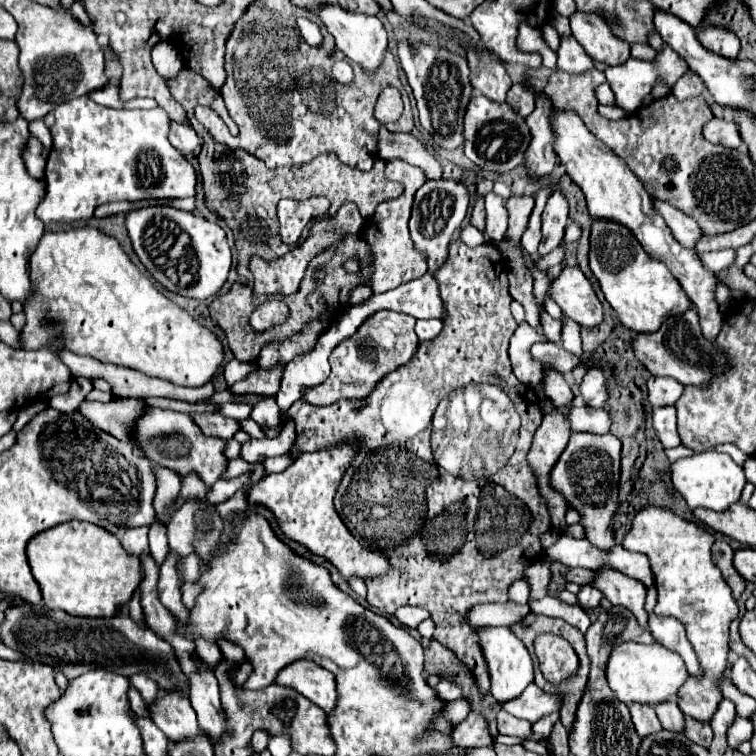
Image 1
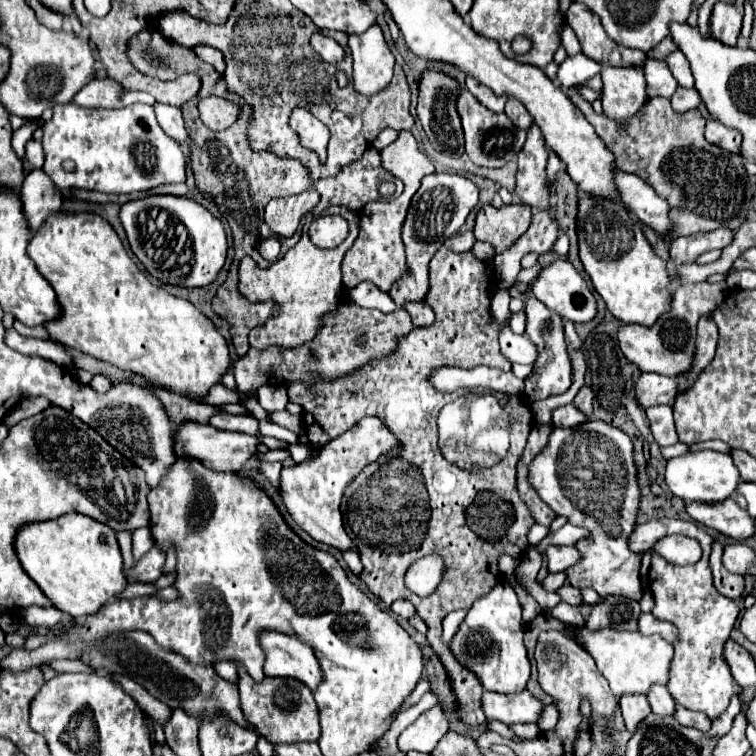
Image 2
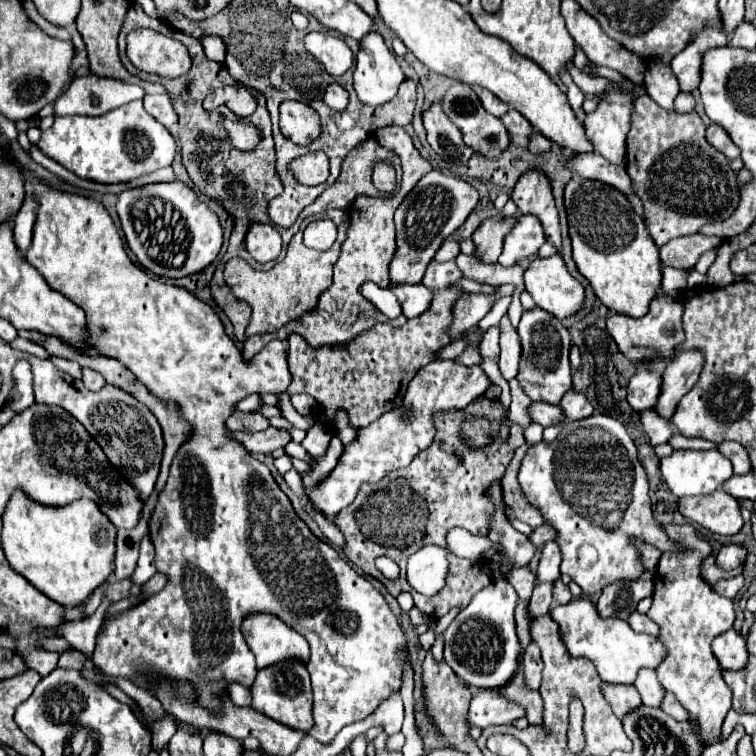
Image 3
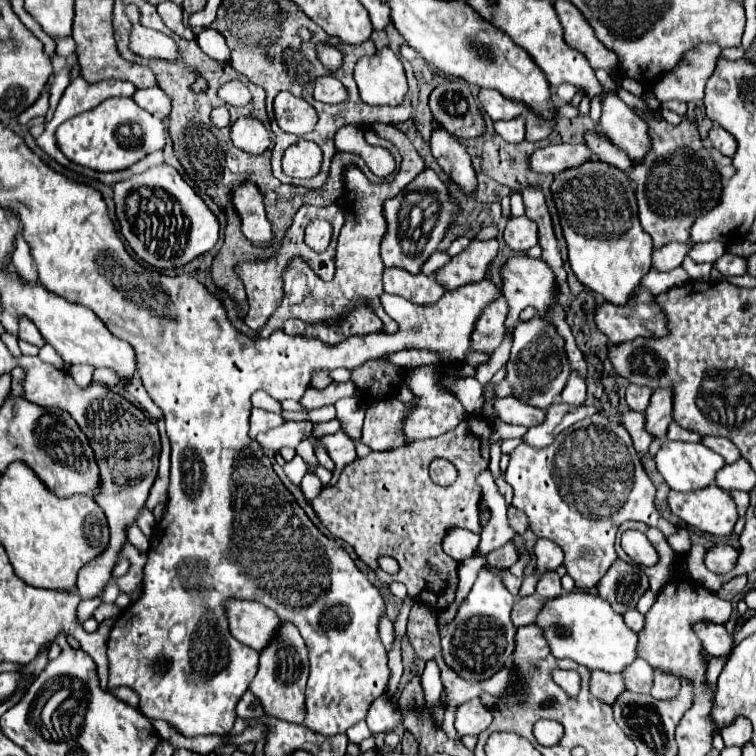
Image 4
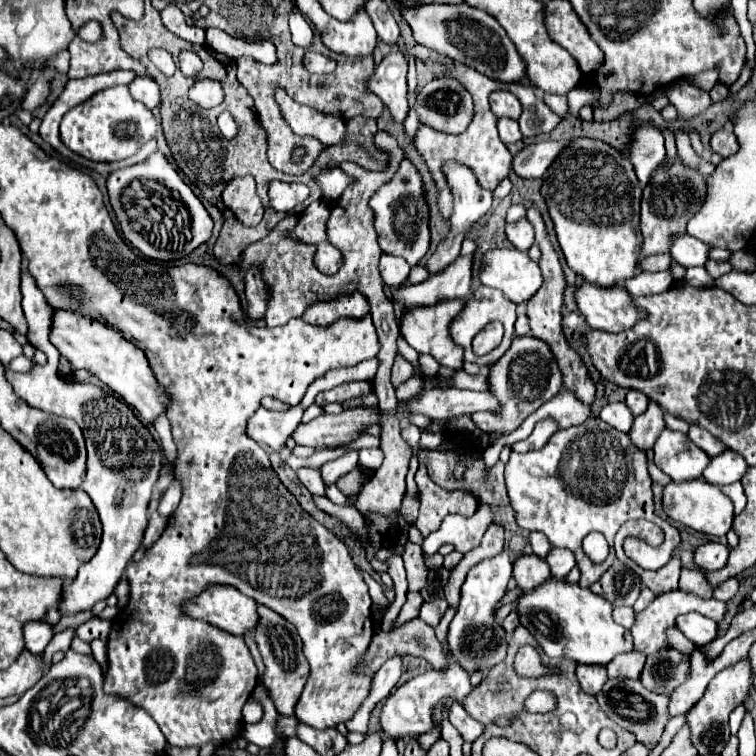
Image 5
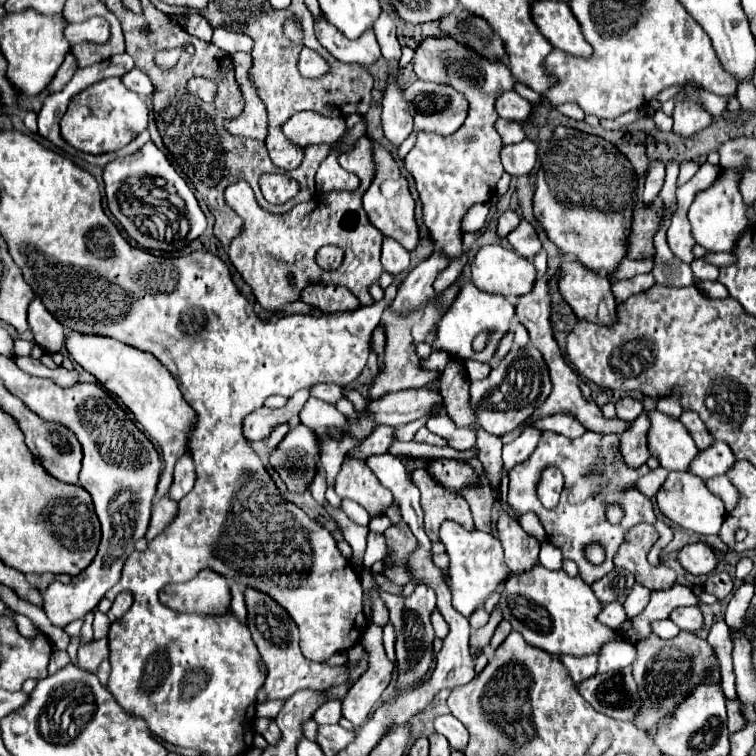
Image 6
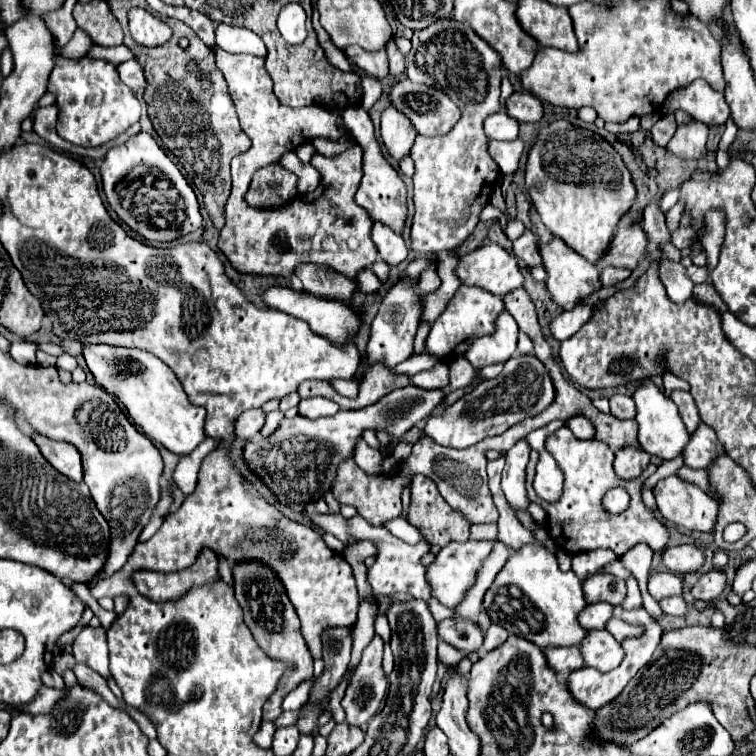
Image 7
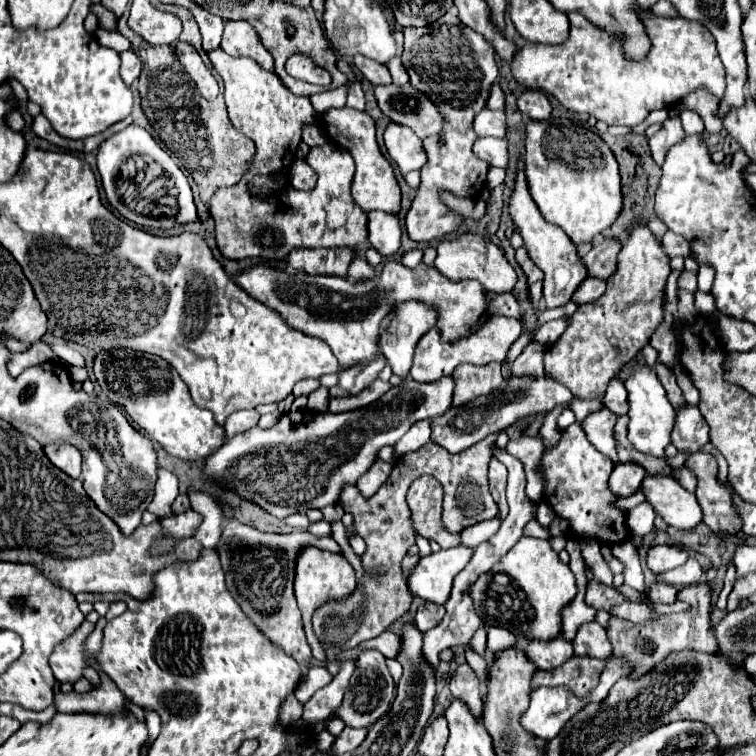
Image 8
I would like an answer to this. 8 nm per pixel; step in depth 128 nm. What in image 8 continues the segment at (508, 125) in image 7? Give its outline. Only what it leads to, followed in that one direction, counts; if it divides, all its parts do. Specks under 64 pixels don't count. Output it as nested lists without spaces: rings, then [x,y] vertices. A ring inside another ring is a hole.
[[[482,110],[474,120],[474,130],[478,136],[506,136],[506,114],[502,110]]]

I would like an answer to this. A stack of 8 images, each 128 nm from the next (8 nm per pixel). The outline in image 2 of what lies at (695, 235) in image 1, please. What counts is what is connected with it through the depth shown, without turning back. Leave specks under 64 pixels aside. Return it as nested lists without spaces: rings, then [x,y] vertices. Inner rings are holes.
[[[616,170],[616,186],[620,190],[622,202],[632,214],[636,214],[644,224],[652,226],[660,234],[672,234],[674,222],[668,216],[668,202],[662,200],[650,186],[646,186],[642,178]]]

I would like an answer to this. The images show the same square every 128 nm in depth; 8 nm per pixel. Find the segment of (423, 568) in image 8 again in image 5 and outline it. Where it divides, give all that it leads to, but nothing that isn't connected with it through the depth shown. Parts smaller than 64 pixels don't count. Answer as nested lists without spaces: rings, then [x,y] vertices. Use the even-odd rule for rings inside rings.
[[[480,504],[480,508],[470,518],[448,516],[436,532],[424,538],[422,551],[427,555],[433,555],[443,544],[454,544],[458,552],[466,554],[468,550],[480,544],[480,538],[492,522],[494,514],[488,504]],[[502,552],[494,558],[486,558],[480,564],[472,566],[472,570],[468,572],[468,578],[462,586],[460,606],[458,606],[454,620],[450,622],[450,632],[448,632],[448,640],[446,640],[446,648],[448,648],[450,656],[468,674],[472,674],[476,670],[488,672],[490,668],[494,668],[496,664],[500,664],[506,658],[508,634],[500,624],[496,624],[494,614],[496,614],[496,608],[498,608],[502,596],[506,594],[510,576],[512,576],[512,560],[510,560],[508,552]]]

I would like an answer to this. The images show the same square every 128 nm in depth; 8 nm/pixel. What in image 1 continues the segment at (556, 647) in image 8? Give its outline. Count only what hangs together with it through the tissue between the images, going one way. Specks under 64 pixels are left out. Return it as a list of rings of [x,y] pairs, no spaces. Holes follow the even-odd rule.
[[[630,704],[630,714],[632,714],[632,722],[636,726],[636,732],[640,736],[648,736],[648,734],[656,734],[662,730],[662,724],[654,712],[652,706],[642,706],[642,704]]]

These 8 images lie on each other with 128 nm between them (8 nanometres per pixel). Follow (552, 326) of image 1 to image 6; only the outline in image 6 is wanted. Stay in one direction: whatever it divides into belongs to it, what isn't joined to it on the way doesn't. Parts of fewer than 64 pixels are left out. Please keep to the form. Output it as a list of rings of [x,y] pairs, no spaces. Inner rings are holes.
[[[526,344],[524,348],[512,348],[498,364],[494,364],[488,378],[472,382],[470,402],[480,426],[494,436],[504,436],[516,430],[538,406],[542,406],[550,396],[550,390],[552,384],[542,352],[536,346]]]

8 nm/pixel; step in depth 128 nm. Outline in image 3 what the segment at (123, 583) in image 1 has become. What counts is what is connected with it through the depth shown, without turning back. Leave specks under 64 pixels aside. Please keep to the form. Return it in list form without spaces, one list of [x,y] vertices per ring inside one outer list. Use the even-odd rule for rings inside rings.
[[[20,490],[10,498],[4,512],[2,548],[10,566],[48,598],[64,608],[84,604],[92,592],[112,576],[116,528],[94,506],[78,500],[64,508],[30,502]]]

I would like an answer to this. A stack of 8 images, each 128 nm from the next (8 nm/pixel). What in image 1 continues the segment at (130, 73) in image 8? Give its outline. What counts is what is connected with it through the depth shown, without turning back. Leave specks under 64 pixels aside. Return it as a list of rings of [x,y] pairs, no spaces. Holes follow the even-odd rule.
[[[172,122],[172,128],[170,128],[170,142],[172,142],[172,146],[174,146],[176,150],[180,150],[184,156],[190,156],[190,154],[202,144],[192,126],[176,124],[176,122]]]

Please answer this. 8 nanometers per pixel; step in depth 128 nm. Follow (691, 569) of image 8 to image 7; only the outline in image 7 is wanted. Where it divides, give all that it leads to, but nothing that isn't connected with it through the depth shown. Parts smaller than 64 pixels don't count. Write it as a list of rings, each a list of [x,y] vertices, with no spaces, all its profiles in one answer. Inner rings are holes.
[[[654,572],[650,574],[650,580],[648,580],[648,592],[656,602],[660,602],[662,598],[670,598],[670,596],[682,596],[684,582],[678,574]]]

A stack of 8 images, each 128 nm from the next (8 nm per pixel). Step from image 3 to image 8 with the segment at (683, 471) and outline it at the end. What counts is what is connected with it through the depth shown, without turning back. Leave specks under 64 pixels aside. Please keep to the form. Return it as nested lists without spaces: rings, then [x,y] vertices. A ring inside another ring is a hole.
[[[640,366],[628,380],[626,380],[626,390],[628,390],[628,402],[630,402],[630,426],[628,426],[628,440],[636,446],[636,450],[646,452],[646,454],[654,454],[658,458],[664,458],[664,450],[666,446],[672,442],[670,434],[674,430],[676,424],[676,412],[666,396],[666,390],[660,386],[658,376],[654,374],[654,370]]]

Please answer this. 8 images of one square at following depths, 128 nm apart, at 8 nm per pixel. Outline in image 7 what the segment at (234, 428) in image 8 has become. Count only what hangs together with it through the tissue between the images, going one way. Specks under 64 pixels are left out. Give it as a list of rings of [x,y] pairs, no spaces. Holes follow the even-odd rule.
[[[262,408],[248,410],[236,422],[236,436],[250,440],[250,438],[254,438],[260,432],[260,428],[264,426],[264,422],[266,422],[266,414],[264,414]],[[206,438],[198,450],[194,450],[194,454],[188,454],[184,458],[180,458],[176,470],[174,470],[174,484],[184,492],[184,494],[190,494],[194,492],[194,486],[196,486],[196,474],[200,470],[200,462],[204,458],[204,454],[208,454],[212,448],[216,446],[216,440],[212,438]]]

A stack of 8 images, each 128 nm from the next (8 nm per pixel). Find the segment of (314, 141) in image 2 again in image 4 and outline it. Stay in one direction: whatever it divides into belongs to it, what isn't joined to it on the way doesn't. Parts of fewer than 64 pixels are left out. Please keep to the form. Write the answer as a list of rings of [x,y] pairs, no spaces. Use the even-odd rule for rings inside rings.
[[[290,92],[278,94],[273,106],[279,127],[283,131],[296,134],[296,136],[312,132],[318,122],[316,110],[306,100],[296,98]]]

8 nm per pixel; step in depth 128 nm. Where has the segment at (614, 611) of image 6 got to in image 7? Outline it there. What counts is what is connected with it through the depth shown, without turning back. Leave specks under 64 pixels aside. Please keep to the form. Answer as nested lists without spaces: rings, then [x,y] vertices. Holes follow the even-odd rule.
[[[600,602],[600,604],[590,604],[584,612],[582,618],[578,618],[582,622],[582,626],[586,626],[588,630],[604,630],[606,622],[612,618],[612,610],[614,606],[610,606],[608,602]]]

